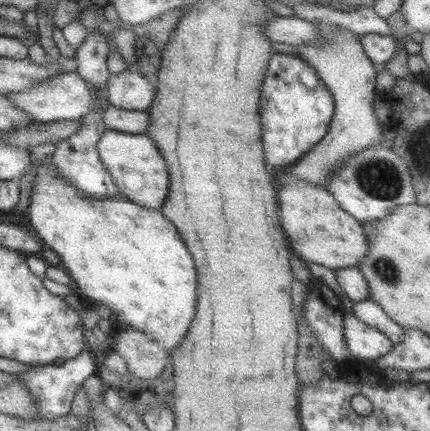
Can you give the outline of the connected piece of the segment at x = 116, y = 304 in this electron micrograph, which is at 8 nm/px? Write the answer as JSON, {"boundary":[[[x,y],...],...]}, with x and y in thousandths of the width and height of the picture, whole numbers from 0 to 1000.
{"boundary":[[[123,360],[112,362],[107,374],[88,381],[79,367],[79,378],[86,387],[86,411],[79,422],[74,469],[70,483],[70,522],[86,536],[86,545],[109,566],[112,573],[123,575],[147,603],[147,617],[165,633],[184,659],[181,677],[221,694],[228,703],[242,703],[258,719],[274,729],[288,747],[302,756],[319,761],[323,768],[347,770],[360,780],[370,791],[384,798],[384,805],[398,817],[398,833],[402,812],[412,810],[423,791],[440,777],[447,761],[449,740],[458,731],[456,696],[463,696],[463,626],[451,587],[440,578],[435,557],[421,545],[414,522],[409,522],[395,506],[386,503],[379,492],[360,483],[344,483],[330,471],[307,466],[291,452],[270,452],[258,457],[221,457],[207,445],[195,445],[181,429],[156,422],[156,413],[128,387],[123,378]]]}

